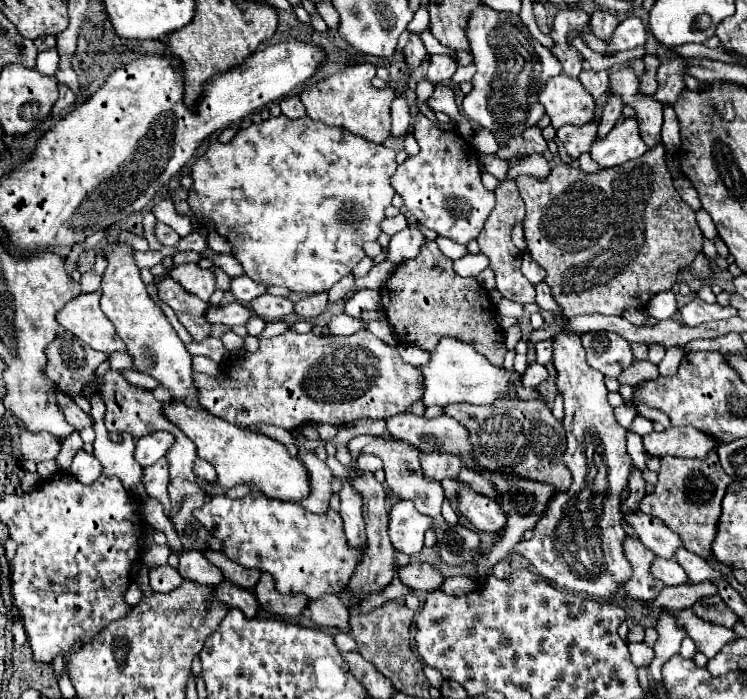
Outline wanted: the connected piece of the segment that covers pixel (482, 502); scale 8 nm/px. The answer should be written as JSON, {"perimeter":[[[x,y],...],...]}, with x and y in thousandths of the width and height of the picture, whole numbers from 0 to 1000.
{"perimeter":[[[610,687],[610,690],[613,690],[613,707],[610,707],[613,732],[624,738],[645,761],[672,758],[677,750],[677,738],[669,730],[669,721],[635,704],[618,687]]]}

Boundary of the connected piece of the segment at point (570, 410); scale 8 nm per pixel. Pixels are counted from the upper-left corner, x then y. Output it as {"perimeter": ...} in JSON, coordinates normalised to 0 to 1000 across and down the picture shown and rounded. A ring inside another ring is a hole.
{"perimeter":[[[744,475],[739,481],[739,518],[744,526],[744,555],[747,564],[755,569],[755,612],[760,641],[755,647],[755,664],[766,675],[766,695],[758,704],[747,704],[734,718],[728,738],[715,753],[715,767],[704,775],[696,775],[688,790],[696,790],[707,798],[723,824],[739,830],[744,838],[784,850],[790,856],[825,856],[835,850],[835,835],[846,824],[846,807],[835,793],[835,732],[833,732],[833,701],[841,695],[841,684],[846,675],[846,655],[838,647],[838,621],[841,615],[833,612],[822,592],[819,581],[811,572],[811,549],[803,532],[795,532],[784,521],[784,504],[776,489],[776,478],[771,475]]]}

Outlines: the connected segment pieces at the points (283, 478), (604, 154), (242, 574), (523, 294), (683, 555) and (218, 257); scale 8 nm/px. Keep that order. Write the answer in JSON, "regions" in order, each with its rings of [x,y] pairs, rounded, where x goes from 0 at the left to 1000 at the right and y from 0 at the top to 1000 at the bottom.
{"regions":[[[[225,575],[220,578],[217,589],[262,635],[265,655],[273,655],[281,664],[286,664],[292,678],[292,692],[300,701],[313,698],[319,692],[329,692],[369,715],[399,718],[399,721],[415,710],[415,681],[410,667],[399,655],[388,652],[383,638],[375,635],[372,629],[313,609],[292,595],[284,595],[276,584],[268,581],[257,584],[244,575]]],[[[835,169],[835,175],[819,183],[809,200],[795,200],[790,220],[803,235],[803,240],[817,240],[851,229],[865,217],[865,203],[859,200],[851,169]]],[[[278,787],[273,793],[286,810],[292,810],[300,818],[300,827],[324,838],[324,841],[340,841],[343,833],[348,830],[348,815],[332,815],[308,801],[297,787]]],[[[672,258],[664,272],[664,295],[661,300],[656,303],[645,332],[640,335],[640,352],[643,352],[643,361],[651,363],[656,369],[656,383],[661,386],[664,392],[664,412],[669,415],[669,421],[677,426],[677,429],[685,429],[685,432],[696,432],[696,435],[704,435],[704,432],[715,432],[718,429],[718,418],[715,418],[715,409],[707,406],[707,401],[701,401],[701,392],[696,389],[696,366],[699,361],[685,349],[683,343],[683,332],[685,332],[685,323],[691,318],[699,318],[701,315],[701,289],[693,278],[693,269],[688,263],[688,258]]],[[[910,784],[905,790],[905,804],[918,815],[921,830],[926,830],[926,833],[942,833],[942,830],[969,827],[969,821],[964,815],[956,815],[948,804],[942,804],[937,795],[921,790],[918,784]]],[[[276,355],[270,363],[273,363],[276,369],[284,369],[284,372],[286,372],[286,378],[289,378],[289,381],[295,381],[300,389],[305,389],[311,398],[319,398],[319,395],[324,395],[324,392],[327,392],[324,378],[321,378],[313,366],[308,366],[308,363],[289,363],[289,361],[286,361],[286,358],[281,358],[281,355]]]]}

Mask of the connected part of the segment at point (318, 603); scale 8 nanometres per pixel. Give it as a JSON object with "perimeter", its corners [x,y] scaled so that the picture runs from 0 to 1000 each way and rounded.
{"perimeter":[[[439,850],[412,861],[412,881],[423,896],[431,898],[452,898],[458,904],[469,904],[469,878],[458,856],[450,850]]]}

